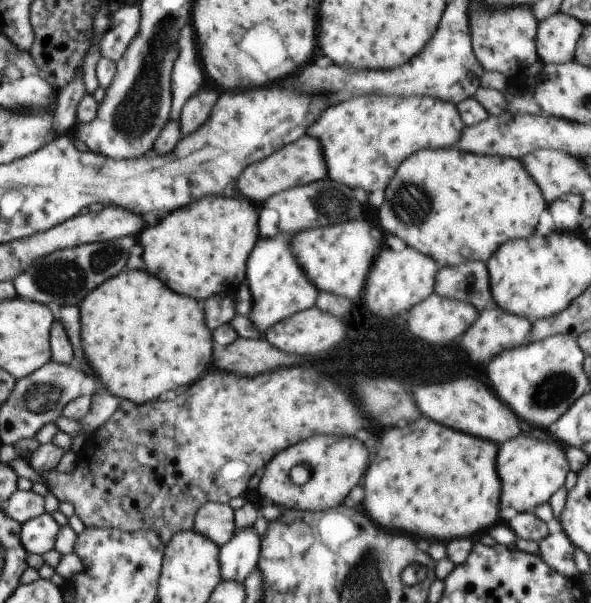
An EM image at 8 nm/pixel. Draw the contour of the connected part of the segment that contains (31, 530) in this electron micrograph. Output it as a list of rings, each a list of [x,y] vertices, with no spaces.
[[[41,513],[21,525],[20,541],[29,554],[43,556],[55,546],[60,526],[49,513]]]

